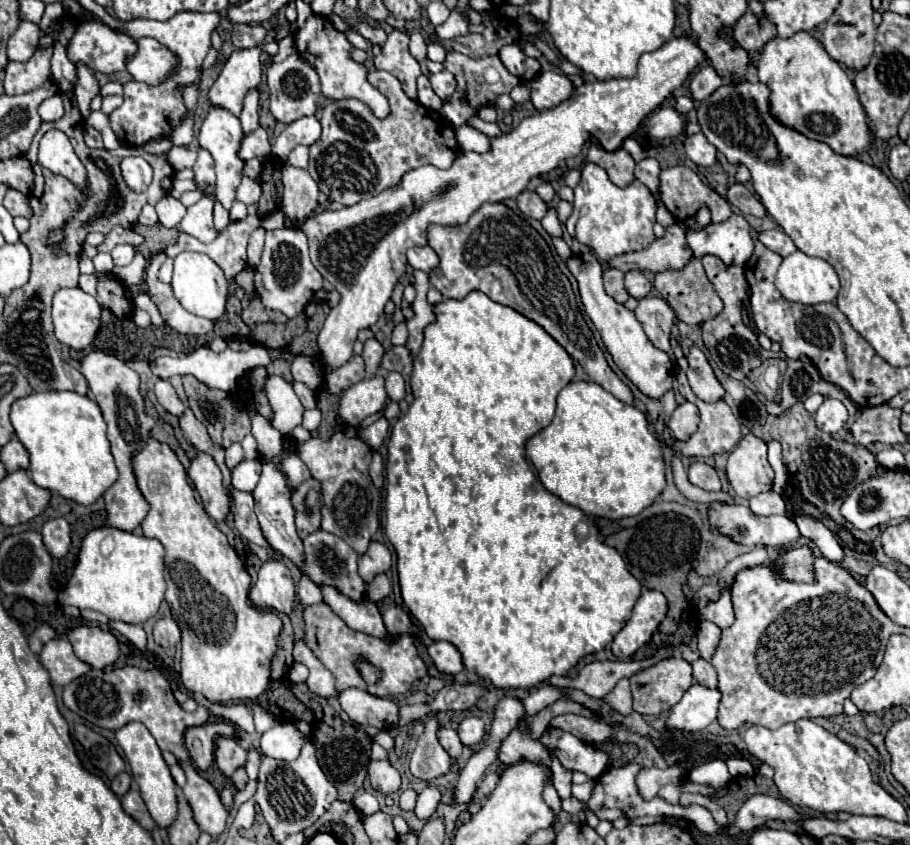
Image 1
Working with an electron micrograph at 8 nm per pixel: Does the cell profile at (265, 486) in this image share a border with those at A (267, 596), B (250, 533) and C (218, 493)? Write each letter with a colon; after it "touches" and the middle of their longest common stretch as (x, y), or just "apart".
A: touches (277, 551)
B: touches (258, 522)
C: apart

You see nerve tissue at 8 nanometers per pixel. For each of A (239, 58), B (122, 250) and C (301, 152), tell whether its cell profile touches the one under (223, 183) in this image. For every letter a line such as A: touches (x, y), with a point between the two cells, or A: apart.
A: touches (226, 109)
B: apart
C: apart

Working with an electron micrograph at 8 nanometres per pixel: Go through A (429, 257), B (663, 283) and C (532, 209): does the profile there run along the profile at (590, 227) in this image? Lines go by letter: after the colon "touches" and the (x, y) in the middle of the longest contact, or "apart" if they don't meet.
A: apart
B: apart
C: apart

